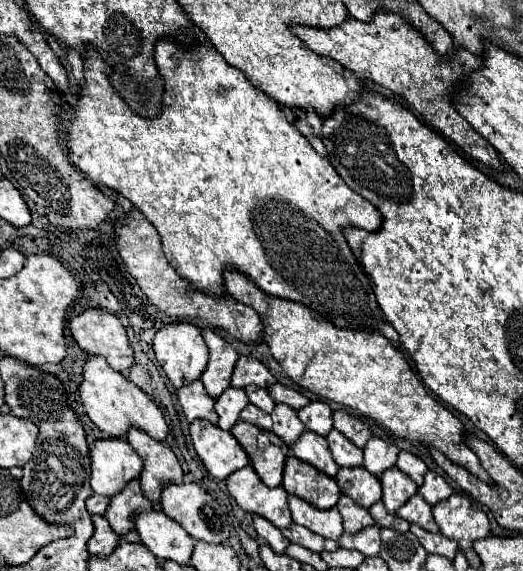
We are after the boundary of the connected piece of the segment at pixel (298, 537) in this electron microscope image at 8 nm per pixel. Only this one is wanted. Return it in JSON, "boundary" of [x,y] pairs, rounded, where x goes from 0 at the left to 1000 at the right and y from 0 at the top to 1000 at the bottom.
{"boundary":[[[554,919],[554,923],[547,923],[539,933],[543,933],[543,940],[551,940],[551,944],[554,944],[558,951],[566,951],[566,954],[577,954],[577,958],[585,958],[585,961],[593,961],[593,965],[604,965],[604,968],[616,968],[616,965],[620,965],[620,944],[608,940],[608,937],[600,937],[600,933],[589,930],[585,923]]]}

